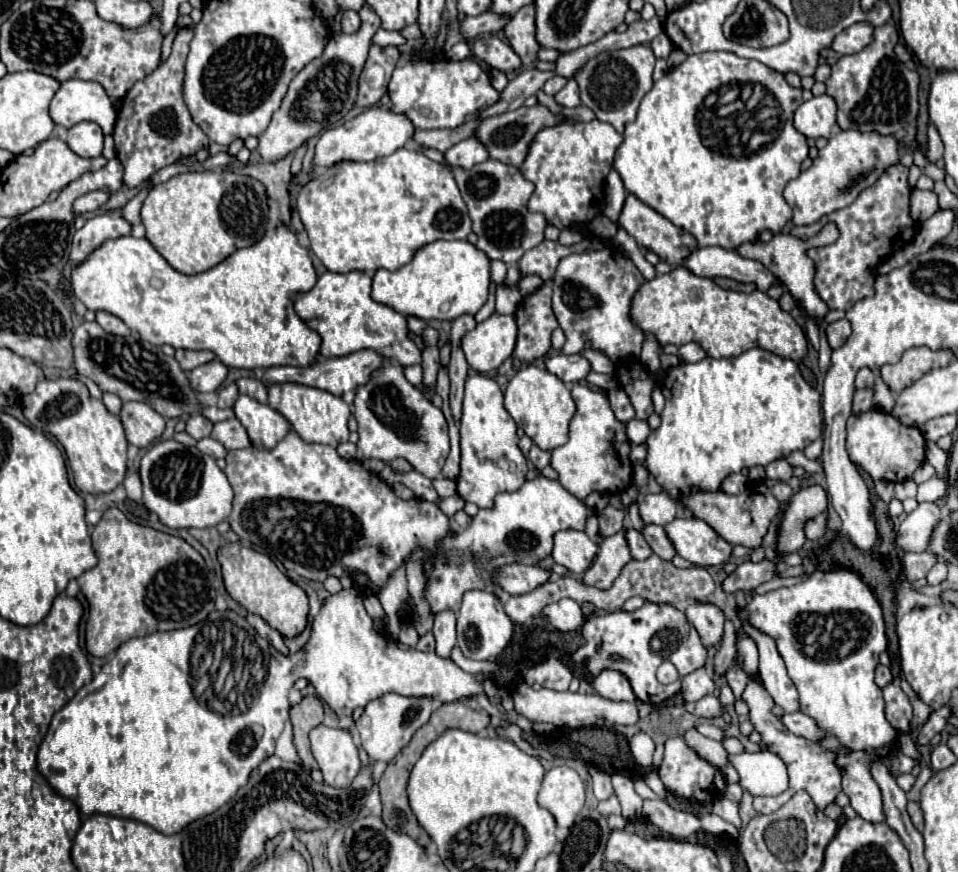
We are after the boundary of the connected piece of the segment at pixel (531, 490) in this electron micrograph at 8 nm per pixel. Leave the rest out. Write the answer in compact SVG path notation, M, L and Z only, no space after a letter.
M543 475L533 481L525 481L521 489L513 493L499 493L495 499L495 509L479 509L471 519L471 525L453 537L443 539L437 557L423 567L427 577L425 599L431 605L433 613L443 609L459 609L461 597L471 589L487 589L497 593L491 575L499 565L505 563L529 563L537 565L541 559L549 557L553 551L553 537L563 529L583 531L587 519L593 515L593 509L571 495L559 481L547 479Z

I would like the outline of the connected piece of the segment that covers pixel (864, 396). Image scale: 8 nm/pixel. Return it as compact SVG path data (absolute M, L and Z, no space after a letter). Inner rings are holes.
M873 389L855 391L855 397L853 397L853 415L861 415L861 413L865 413L869 409L873 409Z

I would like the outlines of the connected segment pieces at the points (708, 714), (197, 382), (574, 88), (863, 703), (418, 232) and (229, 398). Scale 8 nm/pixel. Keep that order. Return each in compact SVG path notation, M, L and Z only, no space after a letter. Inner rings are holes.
M707 695L695 703L685 703L685 709L697 717L705 717L705 719L711 719L711 717L727 717L725 713L725 707L719 703L719 699L715 699L713 695Z
M213 361L189 371L189 383L197 393L211 393L217 391L219 385L227 377L227 367L221 361Z
M569 79L567 85L555 95L555 101L561 105L561 107L579 107L581 105L581 99L579 99L579 85L575 79Z
M849 569L829 573L813 571L805 581L797 585L781 587L765 595L755 595L751 599L751 605L745 609L749 611L749 623L777 641L777 649L787 665L789 677L799 691L801 713L813 717L821 729L827 729L827 733L839 737L839 741L855 751L875 751L897 739L897 731L889 725L883 713L885 701L881 689L873 681L875 667L879 665L879 655L887 651L881 605L857 573Z
M401 147L389 157L379 157L367 163L343 161L339 165L333 165L323 175L301 187L297 209L309 233L309 239L313 241L313 253L333 273L377 269L395 271L411 261L413 253L419 247L437 239L467 239L473 227L451 169L443 163L427 159L413 147Z
M231 383L231 385L227 385L227 387L223 387L223 389L219 389L219 401L217 401L217 407L233 407L233 403L235 403L235 399L239 397L239 391L237 391L237 385L235 383Z

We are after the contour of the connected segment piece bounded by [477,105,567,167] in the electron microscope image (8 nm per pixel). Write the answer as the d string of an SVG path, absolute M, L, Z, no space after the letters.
M543 105L519 107L515 111L507 111L507 113L501 113L497 117L489 117L487 121L481 121L481 125L477 129L477 137L487 145L491 159L503 161L507 165L521 167L525 157L527 157L527 153L529 153L529 147L531 147L535 135L539 131L547 129L547 127L555 127L555 125L561 125L565 121L567 121L565 115L555 115L553 111L549 111Z

